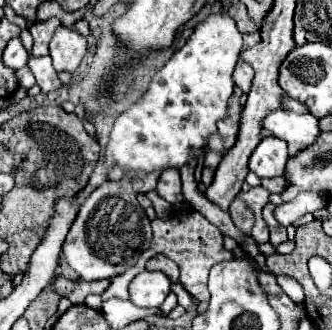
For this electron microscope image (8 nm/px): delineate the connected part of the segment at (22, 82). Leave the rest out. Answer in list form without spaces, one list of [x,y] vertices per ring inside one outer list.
[[[28,66],[17,70],[16,78],[18,79],[19,86],[26,89],[30,89],[36,84],[35,77],[33,76]]]

